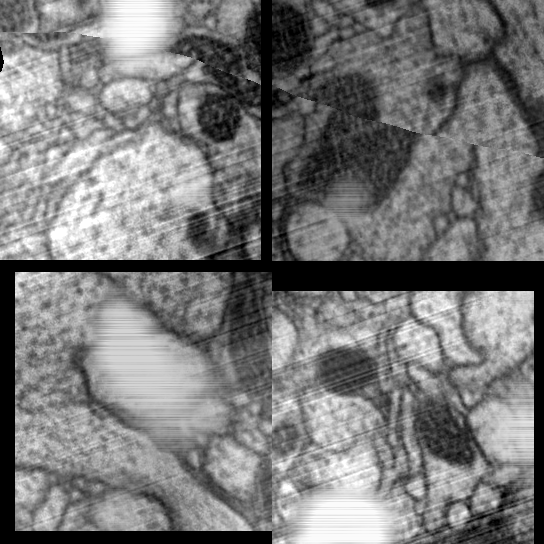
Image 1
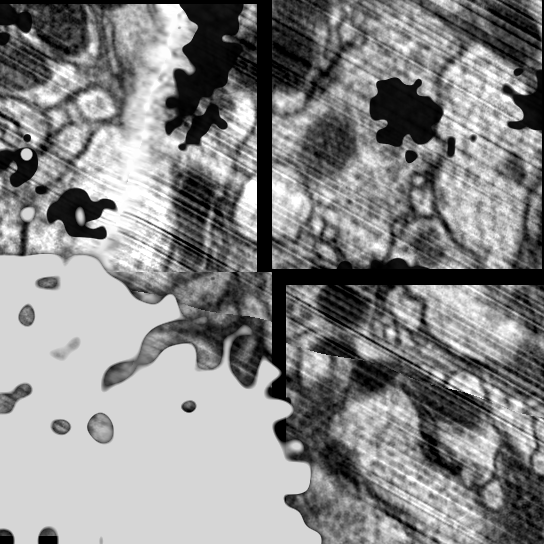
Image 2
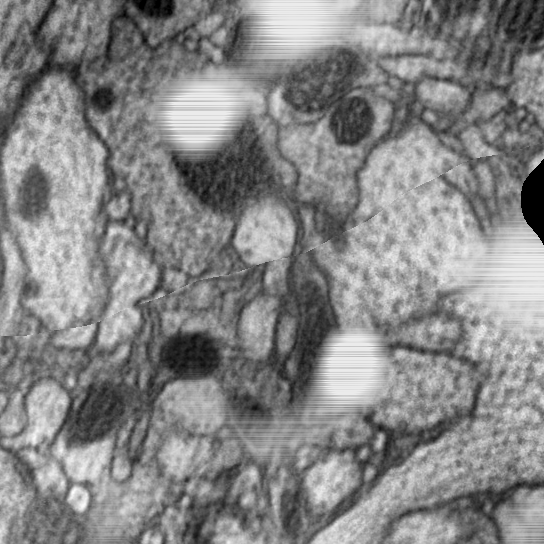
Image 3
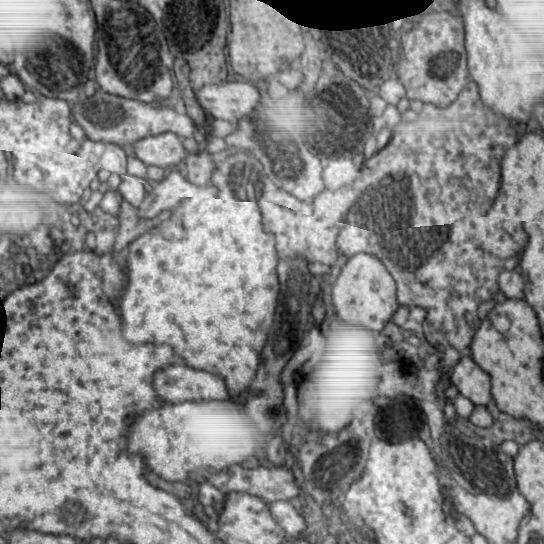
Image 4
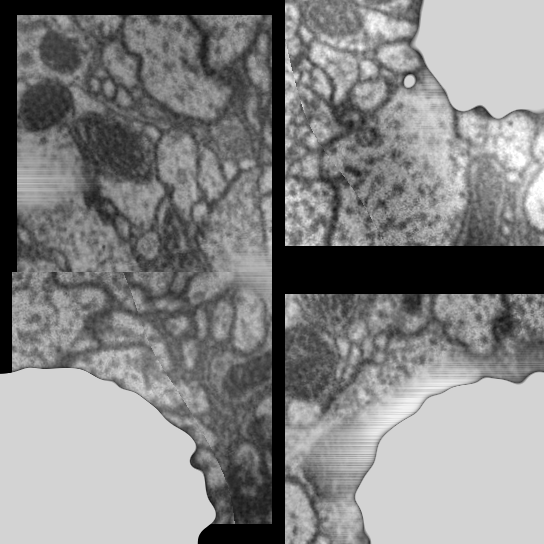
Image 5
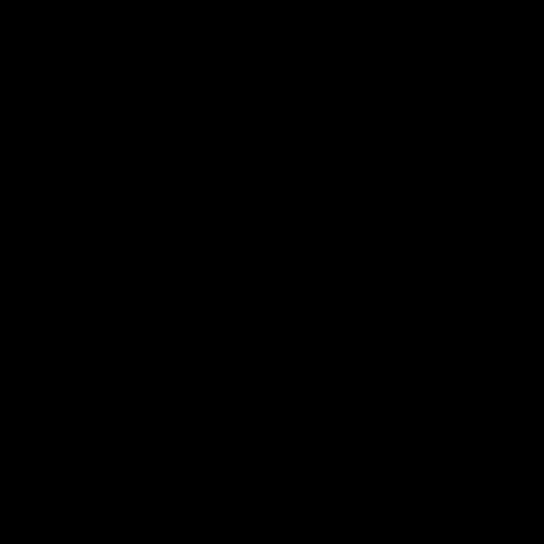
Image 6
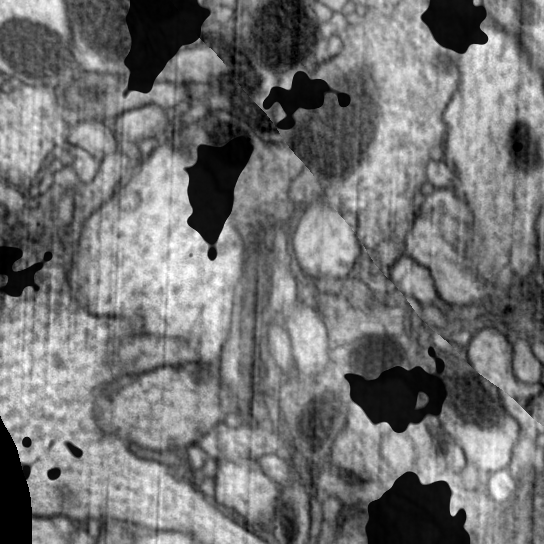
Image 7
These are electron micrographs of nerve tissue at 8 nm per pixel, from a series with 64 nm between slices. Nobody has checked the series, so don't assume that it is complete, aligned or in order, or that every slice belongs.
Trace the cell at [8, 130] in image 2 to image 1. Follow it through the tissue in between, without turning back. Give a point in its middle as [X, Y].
[84, 125]

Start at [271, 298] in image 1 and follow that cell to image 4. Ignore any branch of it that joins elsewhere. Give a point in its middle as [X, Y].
[307, 392]

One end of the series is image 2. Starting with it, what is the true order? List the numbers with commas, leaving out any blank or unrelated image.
2, 5, 4, 7, 3, 1

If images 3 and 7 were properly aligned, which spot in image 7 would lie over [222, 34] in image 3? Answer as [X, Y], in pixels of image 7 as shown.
[317, 10]

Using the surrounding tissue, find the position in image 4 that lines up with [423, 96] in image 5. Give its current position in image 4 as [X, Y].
[189, 187]

